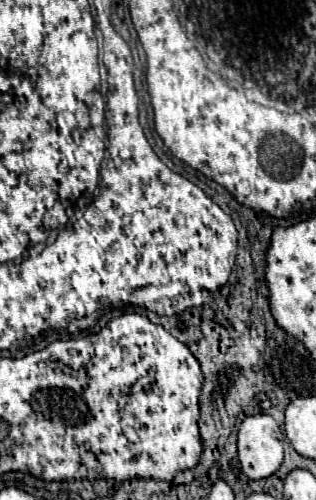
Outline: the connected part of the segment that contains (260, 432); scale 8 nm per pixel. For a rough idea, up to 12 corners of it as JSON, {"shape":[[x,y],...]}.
{"shape":[[267,416],[239,426],[239,462],[269,478],[283,462],[283,434]]}

